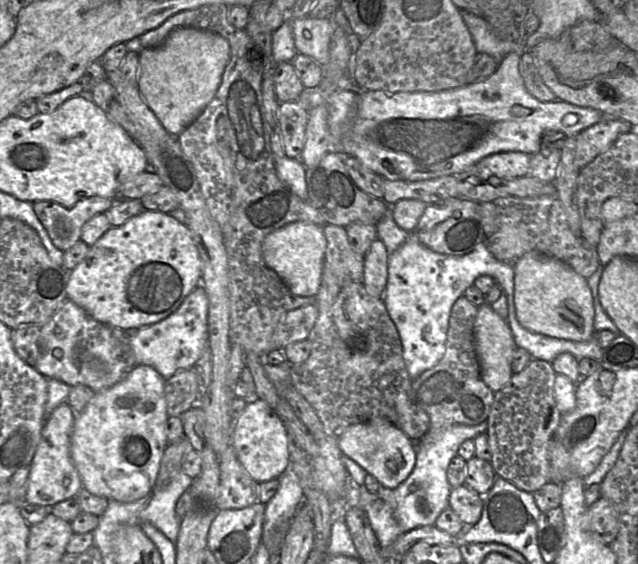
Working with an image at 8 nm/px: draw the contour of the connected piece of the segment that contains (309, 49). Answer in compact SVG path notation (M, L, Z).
M310 16L292 18L291 26L298 53L326 66L330 60L330 43L335 30L333 19Z

